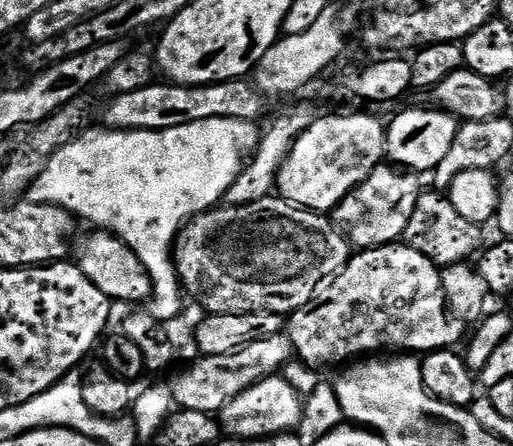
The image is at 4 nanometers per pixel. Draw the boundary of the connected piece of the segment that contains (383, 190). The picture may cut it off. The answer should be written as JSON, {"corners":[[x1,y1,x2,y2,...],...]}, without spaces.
{"corners":[[381,164,360,187,350,191,341,200,335,210,331,211,330,217,349,243,360,250,395,243,403,239,406,224,410,224,410,216,414,216,414,208,422,193,416,178,419,177,415,173]]}

